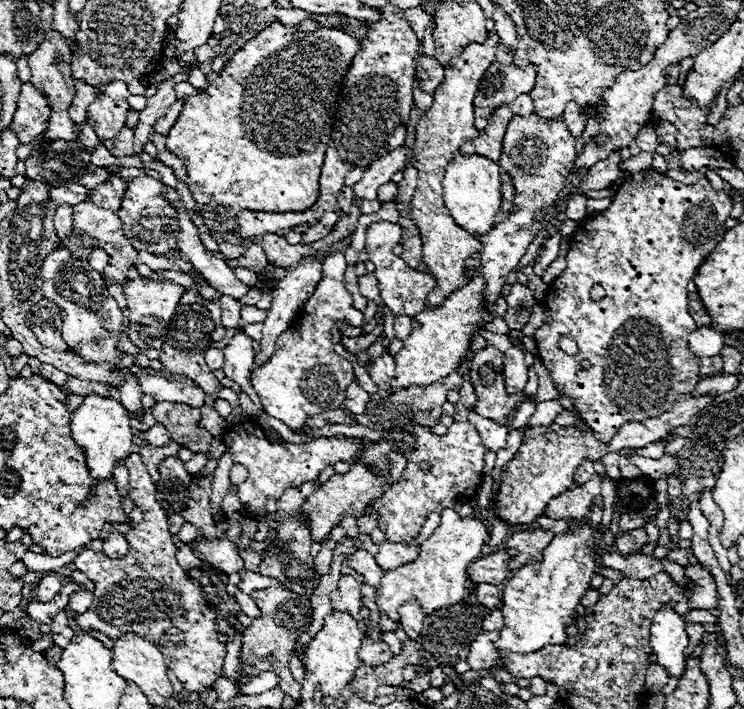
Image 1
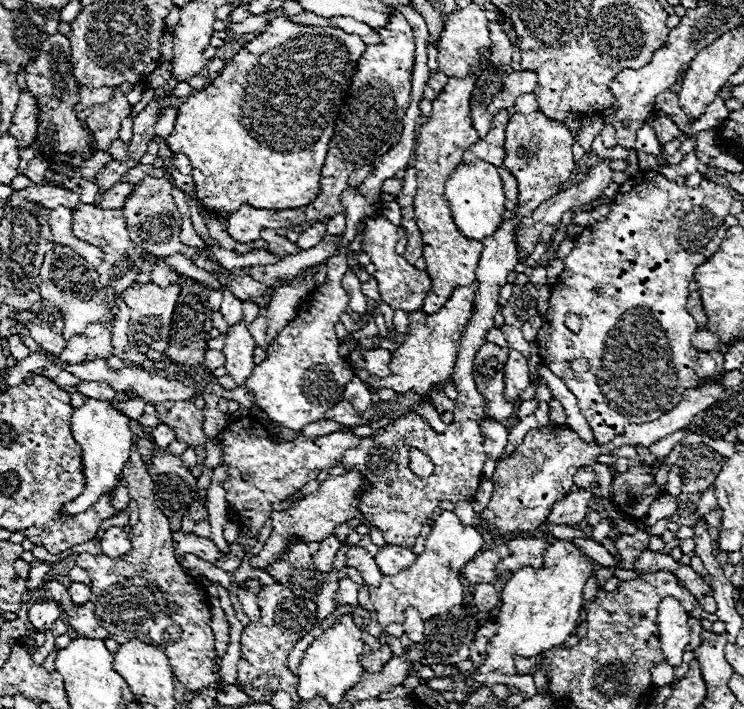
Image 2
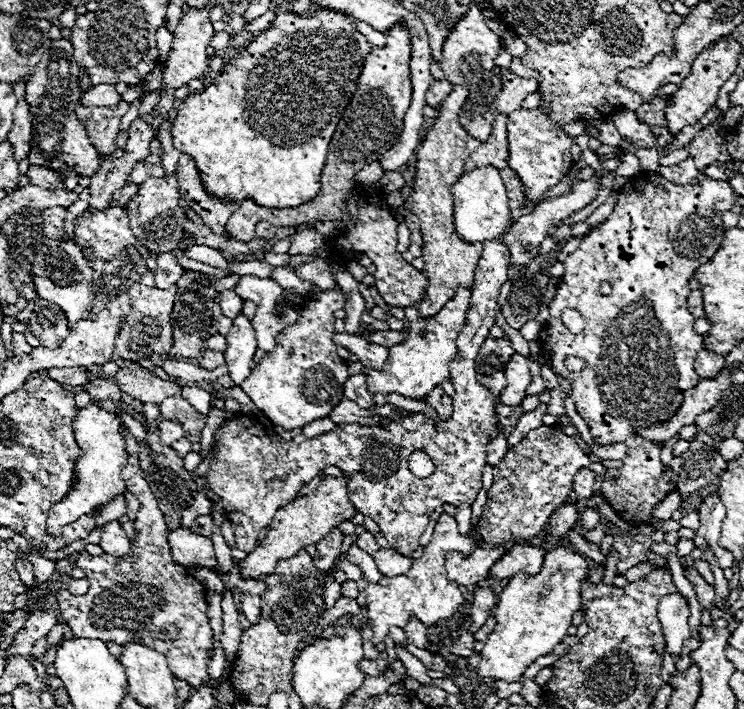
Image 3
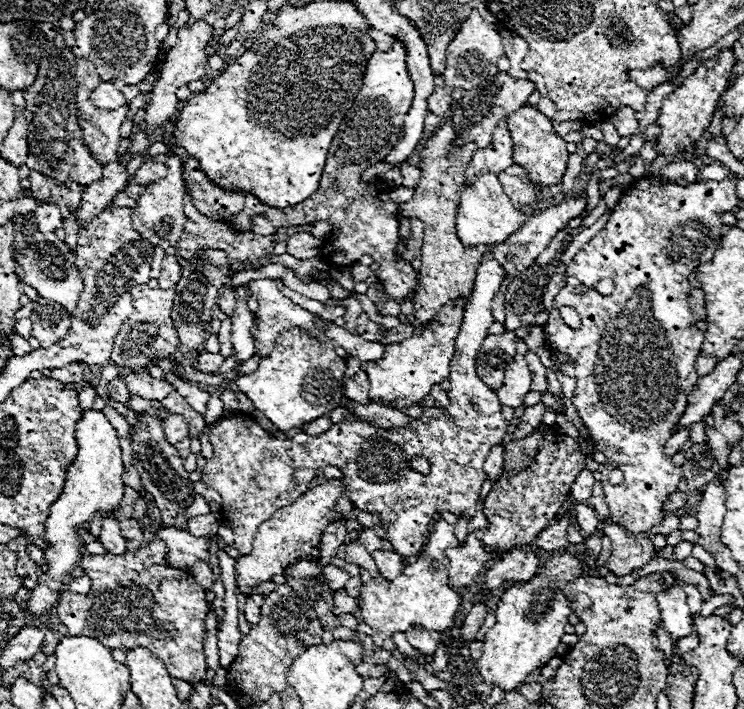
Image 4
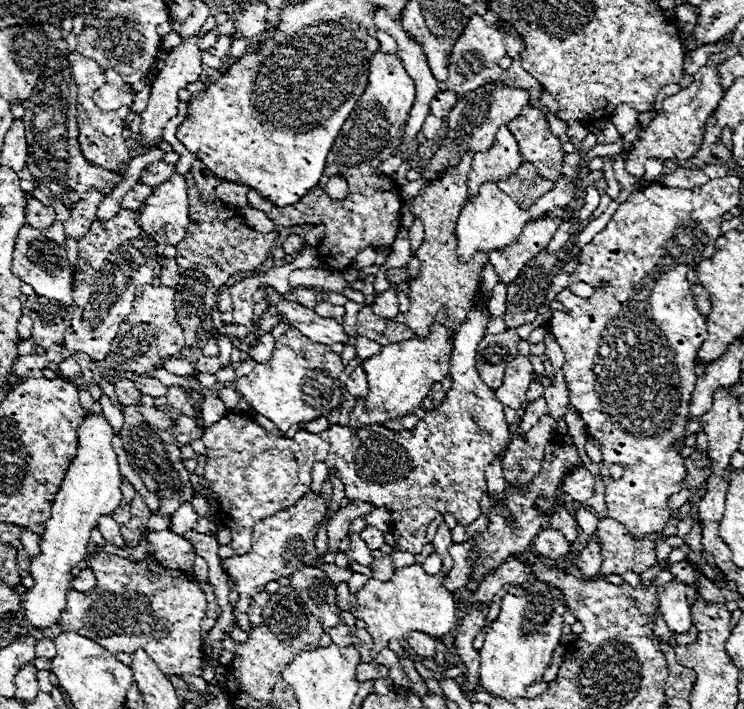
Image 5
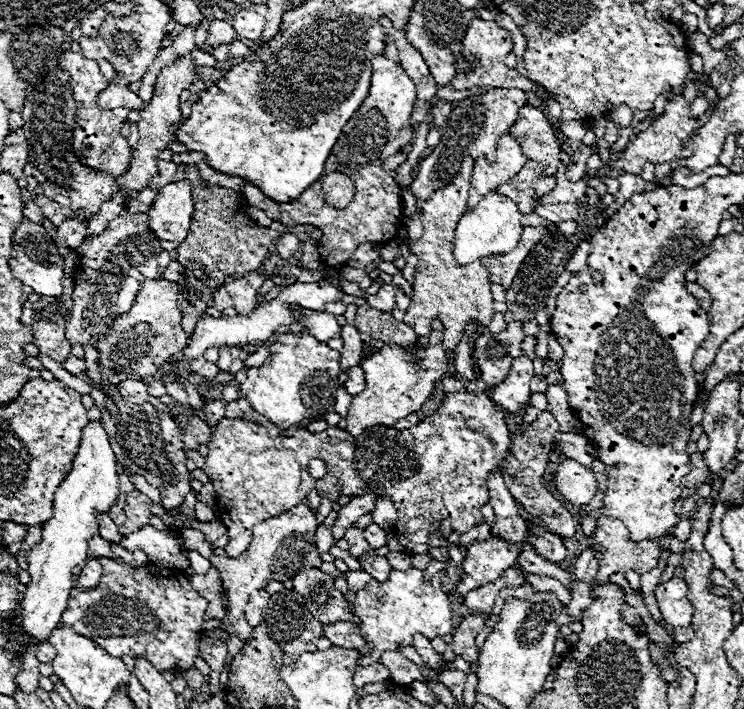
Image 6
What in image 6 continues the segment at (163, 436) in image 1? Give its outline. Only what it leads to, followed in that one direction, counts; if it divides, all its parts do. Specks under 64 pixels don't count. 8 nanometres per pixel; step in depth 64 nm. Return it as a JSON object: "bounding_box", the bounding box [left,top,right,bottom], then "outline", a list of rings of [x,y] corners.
{"bounding_box":[182,416,210,450],"outline":[[[196,416],[196,418],[190,422],[188,430],[184,432],[182,442],[184,442],[184,446],[186,446],[188,450],[198,450],[198,446],[206,444],[208,438],[210,438],[210,426]]]}

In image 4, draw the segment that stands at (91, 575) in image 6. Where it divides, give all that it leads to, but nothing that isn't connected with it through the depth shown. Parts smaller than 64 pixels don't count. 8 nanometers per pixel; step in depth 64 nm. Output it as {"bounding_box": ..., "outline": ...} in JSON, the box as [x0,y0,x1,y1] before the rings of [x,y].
{"bounding_box":[68,574,92,592],"outline":[[[82,574],[80,578],[74,578],[74,580],[68,584],[68,590],[72,590],[72,592],[88,592],[90,586],[92,586],[90,578],[88,578],[86,574]]]}

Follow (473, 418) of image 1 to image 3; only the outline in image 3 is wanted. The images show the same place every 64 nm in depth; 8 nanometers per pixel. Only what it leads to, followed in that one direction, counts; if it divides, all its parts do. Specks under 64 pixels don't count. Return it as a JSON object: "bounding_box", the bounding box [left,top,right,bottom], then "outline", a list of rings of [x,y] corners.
{"bounding_box":[486,434,508,468],"outline":[[[498,434],[498,438],[496,438],[496,446],[486,446],[486,464],[494,468],[494,466],[504,458],[506,452],[508,452],[506,436],[504,436],[504,434]]]}

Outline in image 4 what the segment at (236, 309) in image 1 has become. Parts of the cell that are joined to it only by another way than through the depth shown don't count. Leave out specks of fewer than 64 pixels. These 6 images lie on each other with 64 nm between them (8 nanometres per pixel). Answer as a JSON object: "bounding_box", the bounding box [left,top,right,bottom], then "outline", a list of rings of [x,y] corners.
{"bounding_box":[218,286,236,316],"outline":[[[222,286],[222,288],[220,288],[218,306],[220,306],[220,310],[222,310],[224,314],[232,316],[234,306],[236,306],[236,296],[234,296],[234,290],[232,290],[232,288],[226,288],[226,286]]]}

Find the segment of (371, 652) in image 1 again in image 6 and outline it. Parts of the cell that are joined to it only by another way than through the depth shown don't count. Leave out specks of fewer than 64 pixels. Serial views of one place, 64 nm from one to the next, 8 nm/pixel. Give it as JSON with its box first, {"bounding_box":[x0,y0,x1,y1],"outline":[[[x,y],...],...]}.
{"bounding_box":[354,662,390,688],"outline":[[[380,662],[370,664],[370,666],[358,666],[356,674],[354,674],[354,684],[356,688],[362,688],[366,684],[376,684],[376,682],[384,682],[390,678],[390,672],[386,666],[382,666]]]}

